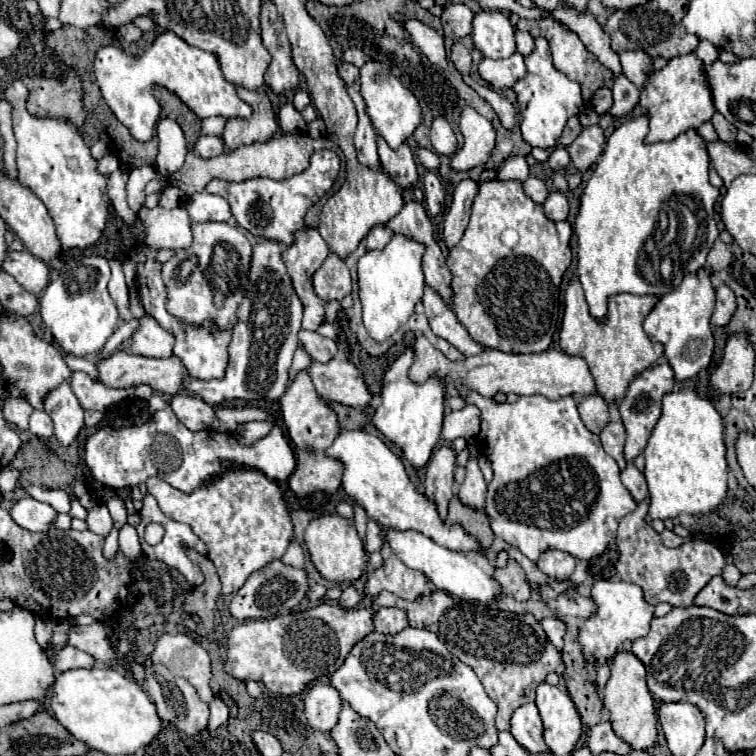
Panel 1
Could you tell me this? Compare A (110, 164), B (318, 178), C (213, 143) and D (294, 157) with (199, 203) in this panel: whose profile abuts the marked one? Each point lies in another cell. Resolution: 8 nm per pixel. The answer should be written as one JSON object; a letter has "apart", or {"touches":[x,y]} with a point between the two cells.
{"A":"apart","B":{"touches":[224,199]},"C":"apart","D":{"touches":[195,192]}}

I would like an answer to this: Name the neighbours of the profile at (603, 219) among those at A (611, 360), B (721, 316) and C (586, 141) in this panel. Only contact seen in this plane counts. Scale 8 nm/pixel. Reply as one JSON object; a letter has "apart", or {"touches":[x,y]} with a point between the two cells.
{"A":{"touches":[608,298]},"B":"apart","C":{"touches":[601,153]}}

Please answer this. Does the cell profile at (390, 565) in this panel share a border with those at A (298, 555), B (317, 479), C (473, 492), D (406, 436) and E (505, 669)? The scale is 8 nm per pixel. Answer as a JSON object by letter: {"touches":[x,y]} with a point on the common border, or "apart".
{"A":"apart","B":"apart","C":"apart","D":"apart","E":{"touches":[398,595]}}

